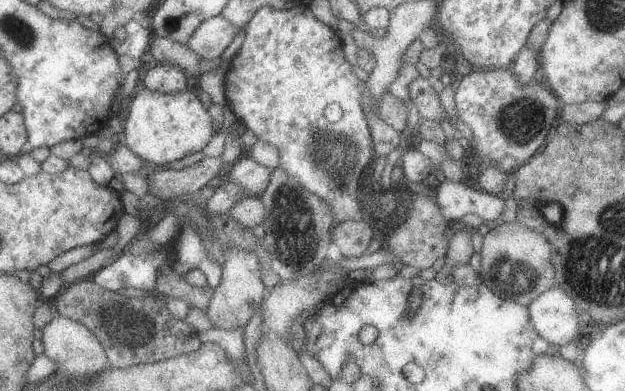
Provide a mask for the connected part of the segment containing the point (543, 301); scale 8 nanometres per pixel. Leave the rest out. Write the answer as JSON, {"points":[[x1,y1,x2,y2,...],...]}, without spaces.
{"points":[[557,285,539,294,526,306,535,332,557,347,563,346,583,330,578,325,577,312,571,298]]}

